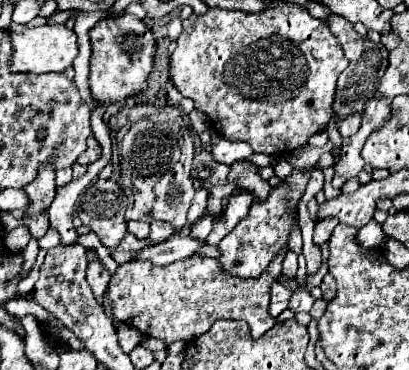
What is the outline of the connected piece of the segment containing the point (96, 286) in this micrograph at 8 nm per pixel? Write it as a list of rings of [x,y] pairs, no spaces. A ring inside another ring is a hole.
[[[92,257],[88,261],[88,285],[92,287],[94,299],[98,303],[102,303],[102,293],[108,287],[108,281],[110,281],[110,275],[108,275],[106,267],[102,265],[102,261],[98,257]]]

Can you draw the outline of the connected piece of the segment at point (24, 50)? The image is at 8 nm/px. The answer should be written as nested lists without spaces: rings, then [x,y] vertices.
[[[42,25],[36,29],[28,29],[24,33],[12,33],[12,67],[10,71],[18,73],[62,73],[66,67],[72,65],[72,61],[78,55],[78,43],[76,33],[66,29],[64,25]]]

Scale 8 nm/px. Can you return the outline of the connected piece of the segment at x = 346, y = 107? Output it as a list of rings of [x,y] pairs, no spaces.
[[[330,13],[326,19],[326,25],[330,27],[332,35],[338,39],[338,43],[342,45],[342,51],[346,55],[346,59],[350,61],[350,65],[342,71],[342,75],[338,77],[336,83],[336,95],[334,95],[334,119],[336,119],[336,127],[342,125],[342,119],[346,119],[346,115],[362,115],[364,113],[364,103],[366,99],[372,99],[378,91],[378,83],[388,67],[388,49],[382,43],[372,43],[368,37],[360,37],[352,23],[342,19],[340,15]]]

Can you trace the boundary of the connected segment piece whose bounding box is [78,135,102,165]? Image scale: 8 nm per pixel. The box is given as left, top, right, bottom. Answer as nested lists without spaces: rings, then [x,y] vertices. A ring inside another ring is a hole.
[[[90,135],[88,139],[88,149],[78,157],[78,163],[80,165],[92,165],[94,161],[98,161],[102,157],[102,147],[100,143],[94,139],[94,135]]]

